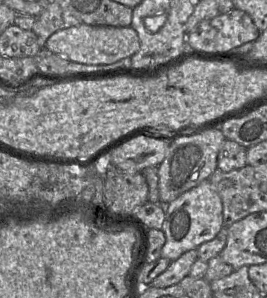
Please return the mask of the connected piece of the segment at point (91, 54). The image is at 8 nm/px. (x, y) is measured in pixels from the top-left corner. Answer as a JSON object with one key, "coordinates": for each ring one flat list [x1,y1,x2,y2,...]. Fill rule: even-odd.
{"coordinates":[[77,25,53,33,45,48,71,62,87,65,107,65,130,59,140,49,137,32,131,27]]}

